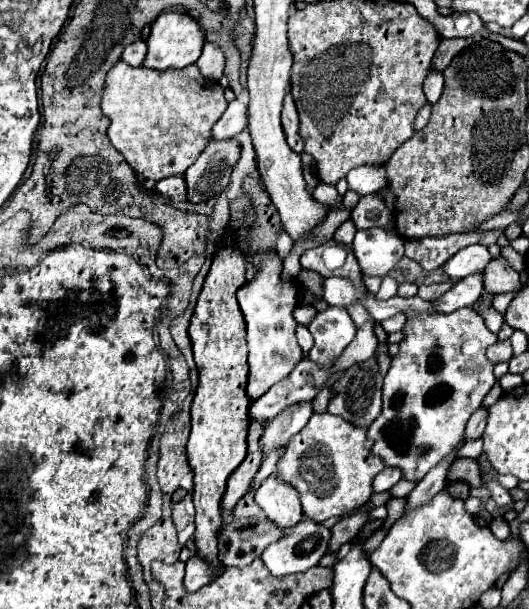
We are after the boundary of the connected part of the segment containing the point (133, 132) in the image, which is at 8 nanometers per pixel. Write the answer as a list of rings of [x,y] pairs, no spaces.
[[[118,61],[108,71],[100,107],[110,119],[108,137],[128,165],[142,179],[160,181],[164,177],[182,175],[204,151],[210,141],[212,125],[228,105],[222,91],[218,83],[204,79],[196,65],[160,73]]]

